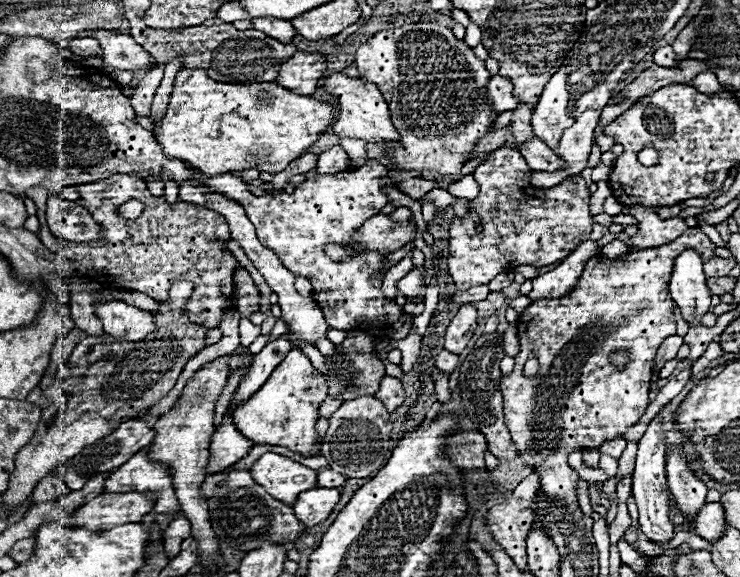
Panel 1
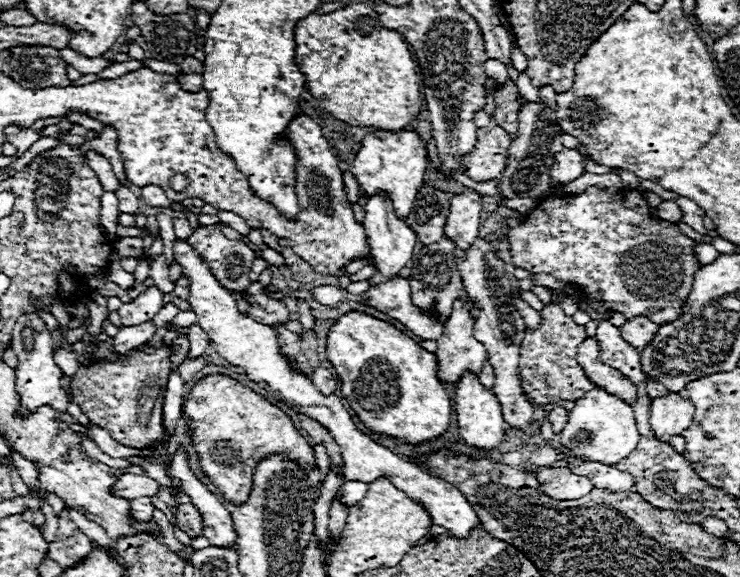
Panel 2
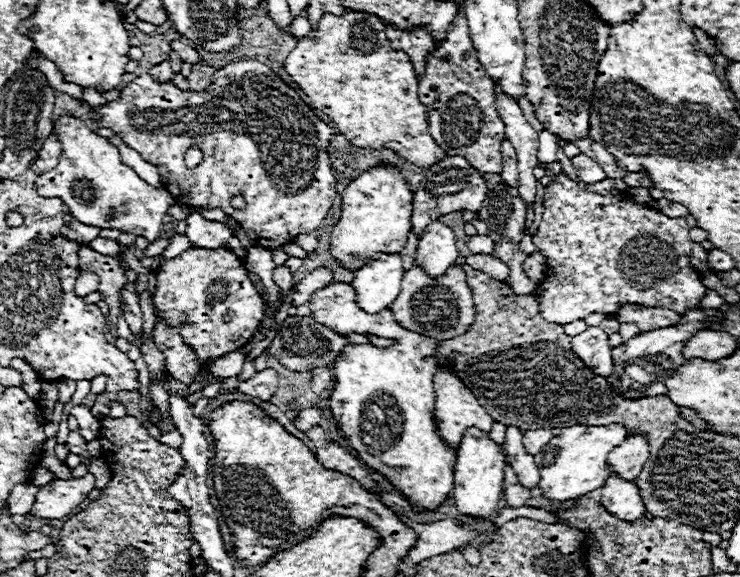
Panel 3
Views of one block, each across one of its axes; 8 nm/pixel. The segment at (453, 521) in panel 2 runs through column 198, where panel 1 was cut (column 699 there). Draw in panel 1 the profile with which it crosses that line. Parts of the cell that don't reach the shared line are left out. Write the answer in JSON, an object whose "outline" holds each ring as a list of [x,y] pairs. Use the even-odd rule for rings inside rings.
{"outline":[[[686,250],[676,258],[670,294],[690,326],[700,326],[702,316],[710,312],[710,290],[702,272],[702,260],[696,250]]]}

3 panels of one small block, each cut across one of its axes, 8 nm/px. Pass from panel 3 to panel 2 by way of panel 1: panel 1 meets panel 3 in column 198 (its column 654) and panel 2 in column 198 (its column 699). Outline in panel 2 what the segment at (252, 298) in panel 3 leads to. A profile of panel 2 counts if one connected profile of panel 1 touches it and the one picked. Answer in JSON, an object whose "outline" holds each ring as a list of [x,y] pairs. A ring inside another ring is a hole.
{"outline":[[[200,226],[186,242],[198,250],[226,290],[244,292],[252,284],[248,274],[256,254],[248,244],[228,240],[216,226]]]}

